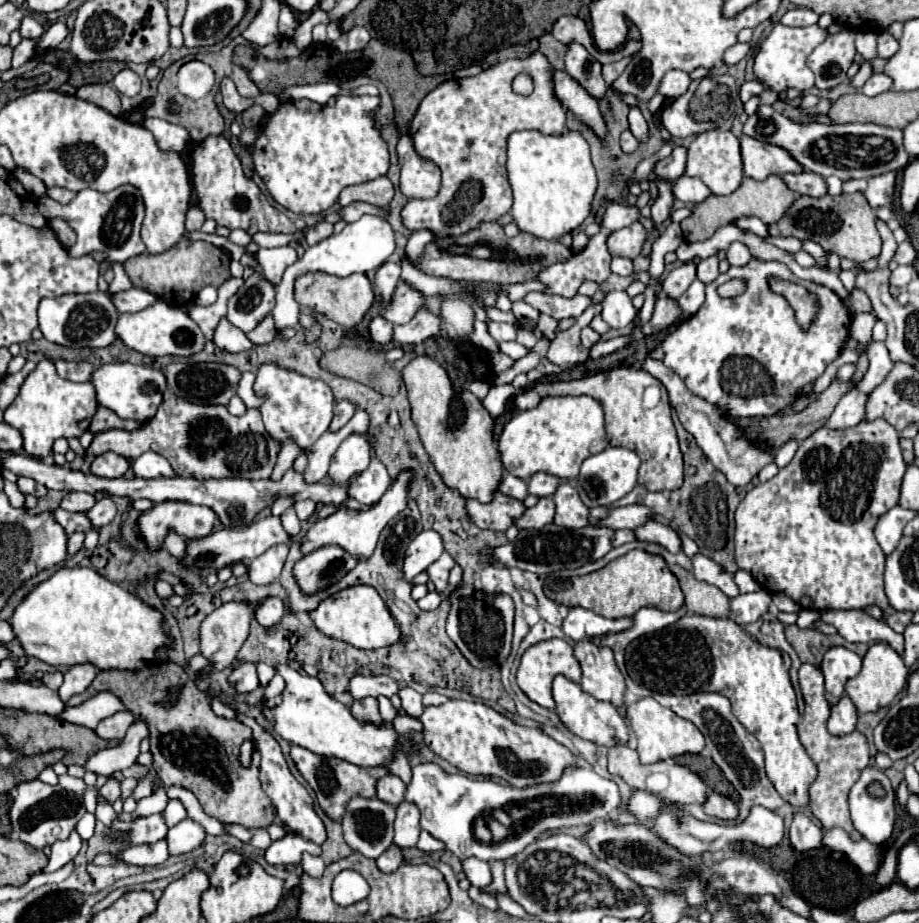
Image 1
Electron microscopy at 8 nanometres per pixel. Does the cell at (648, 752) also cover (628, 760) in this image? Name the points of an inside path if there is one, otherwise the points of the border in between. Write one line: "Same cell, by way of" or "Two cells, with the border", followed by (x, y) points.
Two cells, with the border (634, 747), (638, 752), (640, 763), (643, 763), (644, 765), (655, 764), (655, 762), (662, 762), (663, 760), (668, 759), (675, 760)

